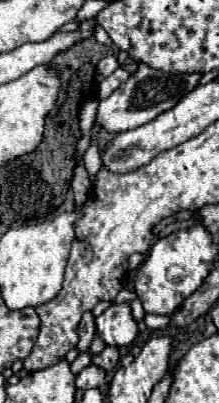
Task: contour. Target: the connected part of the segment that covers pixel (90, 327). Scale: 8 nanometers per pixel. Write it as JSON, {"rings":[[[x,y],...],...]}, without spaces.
{"rings":[[[87,311],[79,323],[79,343],[77,343],[77,351],[79,353],[85,353],[91,345],[95,337],[95,317]]]}

